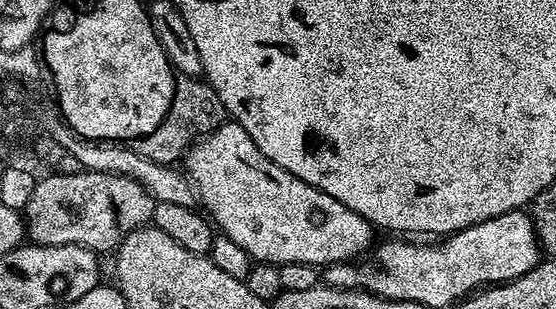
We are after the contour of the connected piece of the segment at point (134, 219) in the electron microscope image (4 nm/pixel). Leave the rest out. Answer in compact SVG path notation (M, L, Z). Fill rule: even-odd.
M83 171L72 175L51 172L50 177L35 180L32 199L24 210L26 237L35 245L60 245L62 237L62 205L74 221L79 221L94 237L117 243L134 229L154 220L155 199L136 179L115 173Z

